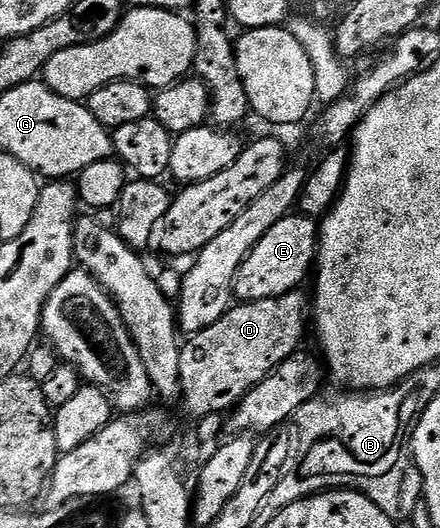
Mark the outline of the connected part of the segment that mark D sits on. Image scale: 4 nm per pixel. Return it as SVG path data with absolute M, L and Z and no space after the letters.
M296 289L272 300L231 305L216 324L189 335L180 356L181 401L186 402L195 419L201 420L205 414L222 414L237 406L252 387L296 353L306 326L308 330L308 298L302 293Z

